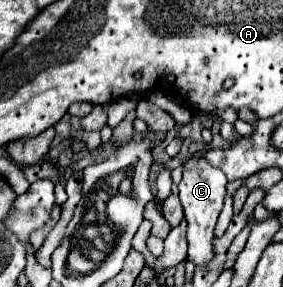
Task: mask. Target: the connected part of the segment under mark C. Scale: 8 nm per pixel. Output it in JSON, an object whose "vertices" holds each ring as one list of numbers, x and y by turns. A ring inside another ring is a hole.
{"vertices":[[189,157,185,161,185,169,183,169,183,179,179,183,179,199,185,211,185,219,187,219,187,241,189,241,189,257,187,261,191,261,197,267,205,267,207,263,211,263,215,259,215,251,213,251,213,229,217,223,217,217,223,209,223,199,225,199,225,185,227,185,227,177,221,169,215,169,209,161,205,159,193,159]]}

